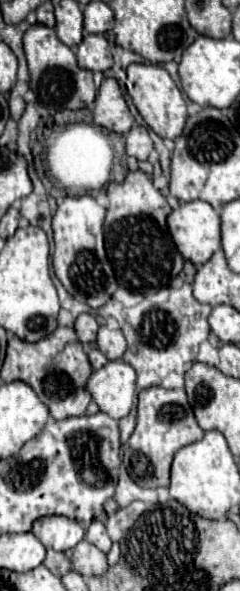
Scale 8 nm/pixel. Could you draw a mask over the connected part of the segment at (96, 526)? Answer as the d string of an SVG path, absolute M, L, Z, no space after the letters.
M94 521L88 529L86 529L86 541L90 541L92 545L96 545L100 551L104 551L104 553L108 553L110 551L110 545L112 545L112 541L110 541L110 537L108 537L108 533L106 533L106 527L100 523L100 521Z

